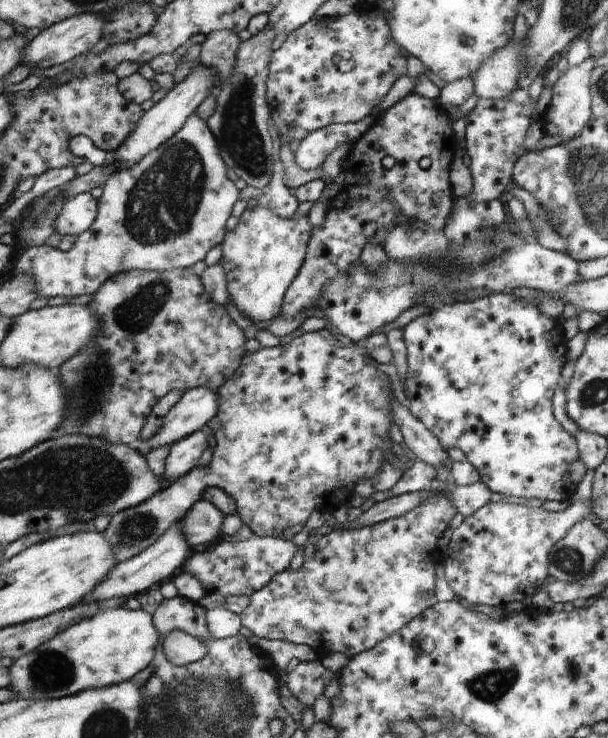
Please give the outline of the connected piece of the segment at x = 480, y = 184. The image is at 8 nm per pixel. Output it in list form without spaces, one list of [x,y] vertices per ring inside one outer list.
[[[517,89],[504,100],[478,99],[467,114],[465,150],[470,157],[469,169],[473,182],[472,192],[465,198],[468,205],[500,198],[512,181],[514,163],[524,154],[524,138],[532,123],[530,116],[533,109],[528,89]]]

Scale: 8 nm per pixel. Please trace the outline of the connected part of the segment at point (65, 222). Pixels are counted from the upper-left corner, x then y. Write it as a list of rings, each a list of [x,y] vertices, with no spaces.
[[[90,192],[80,193],[64,202],[61,216],[56,218],[56,232],[62,236],[78,236],[88,230],[98,216],[98,201]]]

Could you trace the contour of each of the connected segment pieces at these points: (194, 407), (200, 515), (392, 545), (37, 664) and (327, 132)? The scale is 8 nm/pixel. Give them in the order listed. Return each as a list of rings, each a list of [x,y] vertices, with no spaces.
[[[206,386],[188,389],[165,416],[162,426],[148,440],[139,440],[133,447],[140,456],[161,446],[171,446],[190,436],[210,422],[218,412],[218,396]]]
[[[206,497],[192,504],[192,508],[179,522],[186,544],[191,548],[211,546],[214,539],[221,533],[220,526],[224,518],[224,514]]]
[[[440,494],[440,496],[430,496],[430,498],[422,500],[420,506],[408,510],[402,516],[396,516],[396,518],[379,522],[378,524],[374,524],[374,526],[368,526],[368,528],[356,528],[356,530],[339,526],[333,529],[325,528],[322,532],[318,533],[314,556],[310,560],[303,562],[302,567],[298,570],[286,569],[275,574],[266,586],[263,586],[260,590],[250,595],[250,604],[239,614],[243,631],[258,638],[286,640],[294,644],[304,644],[308,648],[312,648],[315,653],[320,652],[320,654],[324,654],[324,657],[328,656],[328,654],[340,652],[347,658],[352,659],[356,654],[364,652],[364,650],[370,650],[370,648],[380,643],[381,640],[388,638],[390,634],[400,632],[410,620],[414,620],[416,616],[420,616],[426,608],[430,608],[436,604],[437,599],[434,595],[434,588],[436,588],[436,566],[438,566],[444,557],[444,550],[438,547],[438,538],[450,526],[450,521],[456,513],[456,508],[452,504],[452,494],[450,494],[450,498],[446,498],[446,496]]]
[[[123,606],[96,612],[58,632],[32,652],[14,659],[8,668],[8,690],[12,690],[18,700],[39,701],[130,681],[152,664],[160,640],[152,620],[152,615],[143,609],[130,610]]]
[[[374,114],[368,115],[364,120],[355,123],[336,123],[316,129],[301,140],[294,156],[296,164],[302,170],[316,170],[324,164],[324,160],[342,144],[353,143],[358,140],[372,122],[376,120]]]

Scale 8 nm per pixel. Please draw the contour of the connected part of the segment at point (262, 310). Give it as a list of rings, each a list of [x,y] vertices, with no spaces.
[[[255,206],[244,210],[239,217],[238,224],[233,231],[227,231],[221,242],[222,255],[219,260],[224,276],[229,297],[237,310],[250,322],[272,320],[282,310],[283,298],[294,278],[304,264],[306,246],[312,236],[312,224],[307,215],[302,216],[298,211],[291,218],[280,218],[272,208]]]

